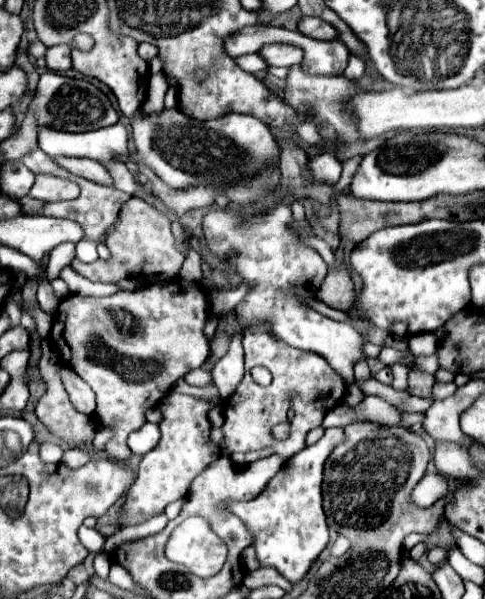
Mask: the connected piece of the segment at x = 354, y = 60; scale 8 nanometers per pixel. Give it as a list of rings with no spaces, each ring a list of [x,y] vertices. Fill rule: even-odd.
[[[351,53],[351,57],[349,57],[349,65],[347,65],[347,69],[345,69],[343,75],[345,75],[347,79],[357,81],[357,79],[363,77],[363,73],[365,73],[365,61],[363,61],[359,55]]]

